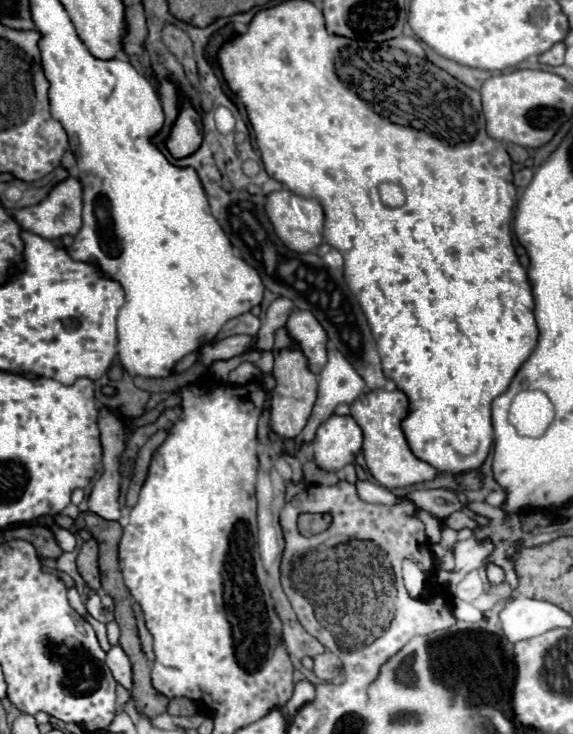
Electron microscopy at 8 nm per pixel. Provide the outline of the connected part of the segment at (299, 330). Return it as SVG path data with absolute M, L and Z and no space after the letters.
M292 311L288 317L288 333L296 343L300 343L300 349L308 357L308 365L316 375L320 375L324 363L326 363L326 331L320 327L316 317L310 311Z

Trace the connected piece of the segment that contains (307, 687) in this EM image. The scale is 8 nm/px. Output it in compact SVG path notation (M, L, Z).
M306 679L296 683L294 695L292 695L292 699L288 701L288 707L286 707L286 715L292 717L304 703L308 703L312 699L314 699L314 685L310 681L306 681Z

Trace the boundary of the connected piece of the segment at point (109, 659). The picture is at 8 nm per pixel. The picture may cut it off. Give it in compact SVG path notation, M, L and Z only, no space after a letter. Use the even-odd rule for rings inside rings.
M114 645L110 647L110 651L106 653L106 665L110 667L114 679L124 685L126 689L132 687L132 667L128 663L128 657L124 655L122 647L120 645Z

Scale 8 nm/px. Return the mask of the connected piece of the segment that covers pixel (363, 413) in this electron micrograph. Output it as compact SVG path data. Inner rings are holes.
M374 389L370 393L366 393L366 403L356 399L350 405L350 415L354 417L354 421L360 425L362 435L364 435L364 443L362 443L362 451L364 451L364 459L366 459L366 467L370 471L370 475L384 487L388 489L400 489L400 487L410 487L414 483L422 483L422 481L430 481L434 479L438 473L432 465L420 461L418 457L412 455L406 437L402 433L402 419L408 413L408 397L402 391L386 391L386 389Z

